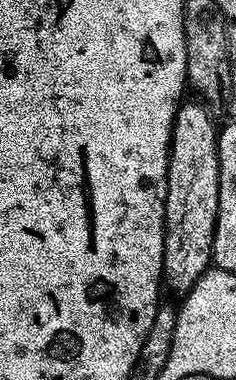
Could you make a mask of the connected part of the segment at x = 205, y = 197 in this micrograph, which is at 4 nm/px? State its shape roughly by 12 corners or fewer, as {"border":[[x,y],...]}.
{"border":[[213,110],[172,124],[164,281],[180,295],[212,265],[220,156]]}

